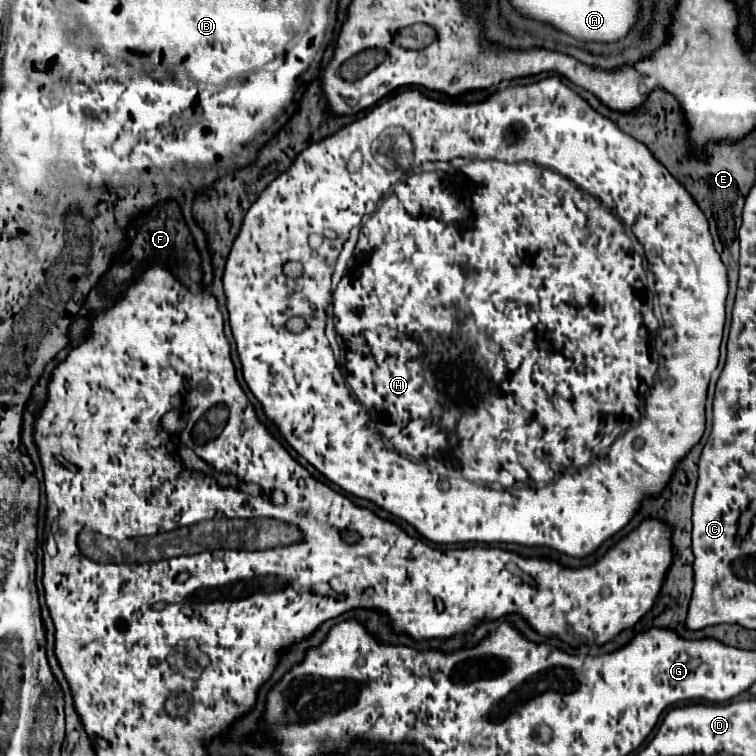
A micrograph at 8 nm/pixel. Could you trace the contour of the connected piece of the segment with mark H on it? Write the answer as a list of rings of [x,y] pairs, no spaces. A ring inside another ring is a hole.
[[[552,75],[552,77],[546,77],[546,79],[540,79],[540,81],[536,81],[536,83],[528,83],[528,85],[508,85],[508,87],[504,87],[504,89],[498,89],[498,91],[494,91],[494,93],[492,93],[492,95],[488,95],[488,99],[484,99],[484,101],[476,101],[476,103],[460,103],[460,101],[440,101],[440,99],[432,99],[432,97],[430,97],[430,95],[426,95],[426,93],[424,93],[424,91],[420,91],[420,89],[408,89],[408,91],[402,91],[402,93],[396,93],[396,95],[394,95],[394,97],[388,97],[388,99],[386,99],[386,101],[382,101],[382,103],[380,103],[380,105],[376,105],[376,107],[374,107],[374,109],[372,109],[372,111],[370,111],[370,113],[368,113],[368,115],[366,115],[366,117],[362,117],[362,119],[356,119],[356,121],[352,121],[352,123],[348,123],[348,125],[344,125],[344,127],[342,127],[342,129],[338,129],[338,131],[336,131],[336,133],[334,133],[334,135],[330,135],[330,137],[324,137],[324,139],[322,139],[322,141],[318,141],[318,143],[314,143],[314,145],[310,145],[310,147],[308,147],[308,149],[304,149],[304,151],[302,151],[302,153],[300,153],[300,155],[298,155],[298,157],[296,157],[296,161],[294,161],[294,163],[292,163],[292,165],[290,165],[290,167],[288,167],[288,171],[284,171],[284,173],[282,173],[282,175],[280,175],[280,177],[276,177],[276,179],[274,179],[274,181],[272,181],[272,183],[270,183],[270,185],[268,185],[268,187],[266,187],[266,189],[264,189],[264,191],[262,191],[262,193],[260,193],[260,197],[258,197],[258,199],[256,199],[256,203],[254,203],[254,205],[252,205],[252,207],[250,207],[250,209],[248,209],[248,213],[246,213],[246,215],[244,215],[244,223],[242,223],[242,229],[246,229],[246,233],[254,233],[254,235],[258,235],[258,237],[262,237],[262,239],[260,239],[260,243],[258,243],[258,239],[256,239],[256,243],[234,243],[234,247],[238,247],[238,245],[242,245],[242,247],[244,247],[244,245],[246,245],[246,249],[232,249],[232,257],[228,257],[228,261],[226,261],[226,271],[224,271],[224,295],[226,295],[226,309],[228,309],[228,315],[230,315],[230,329],[232,329],[232,335],[234,335],[234,341],[236,341],[236,351],[238,351],[238,359],[240,359],[240,363],[242,363],[242,375],[244,375],[244,379],[246,379],[246,383],[248,383],[248,387],[250,387],[250,391],[252,391],[252,393],[254,393],[254,397],[256,397],[256,399],[258,399],[258,401],[260,401],[260,403],[262,403],[262,409],[264,409],[264,415],[266,415],[266,417],[268,417],[268,419],[270,419],[270,421],[272,421],[272,423],[274,423],[274,425],[276,425],[276,427],[278,427],[278,431],[280,431],[280,433],[282,433],[282,437],[284,437],[284,439],[286,439],[286,441],[288,441],[288,445],[290,445],[290,447],[292,447],[292,449],[294,449],[294,451],[296,451],[296,453],[298,453],[298,455],[300,455],[300,457],[304,457],[304,459],[306,459],[306,461],[308,461],[308,463],[310,463],[310,465],[312,465],[312,467],[314,467],[314,469],[316,469],[316,471],[318,471],[318,473],[322,473],[322,475],[324,475],[324,477],[326,477],[326,479],[328,479],[328,481],[332,481],[332,483],[334,483],[334,485],[338,485],[338,487],[340,487],[340,489],[342,489],[342,491],[346,491],[346,493],[350,493],[350,495],[356,495],[356,497],[360,497],[360,499],[366,499],[366,501],[372,501],[372,503],[376,503],[376,505],[378,505],[378,507],[380,507],[380,509],[384,509],[384,511],[386,511],[386,513],[392,513],[392,515],[394,515],[394,517],[398,517],[398,519],[402,519],[402,521],[406,521],[406,523],[410,523],[410,525],[412,525],[412,527],[414,527],[414,529],[416,529],[416,531],[418,531],[418,533],[420,533],[420,535],[422,535],[422,537],[426,537],[426,539],[428,539],[428,541],[432,541],[432,543],[438,543],[438,545],[452,545],[452,543],[516,543],[516,545],[522,545],[522,547],[548,547],[548,549],[554,549],[554,551],[560,551],[560,553],[566,553],[566,555],[570,555],[570,557],[578,557],[578,559],[584,559],[584,557],[588,557],[588,555],[592,555],[592,553],[594,553],[594,551],[596,551],[596,549],[598,549],[598,547],[600,547],[600,545],[602,545],[602,543],[604,543],[604,541],[608,541],[608,539],[610,539],[610,537],[612,537],[612,535],[616,535],[616,533],[618,533],[618,531],[622,531],[622,529],[624,529],[624,527],[626,527],[626,525],[628,525],[628,523],[630,523],[630,521],[632,521],[632,517],[634,517],[634,515],[636,515],[636,513],[638,513],[638,511],[640,511],[640,507],[642,507],[642,501],[644,501],[644,499],[648,499],[648,497],[654,497],[654,495],[658,495],[658,493],[660,493],[660,491],[662,491],[662,487],[666,487],[666,483],[670,483],[670,475],[674,475],[674,467],[678,467],[678,463],[680,463],[680,461],[682,461],[682,459],[684,459],[684,457],[686,457],[686,455],[688,455],[688,453],[690,453],[690,451],[692,451],[692,447],[694,447],[694,445],[698,445],[698,441],[700,441],[700,439],[702,439],[702,435],[704,435],[704,403],[706,403],[706,391],[708,391],[708,383],[710,383],[710,375],[712,375],[712,371],[714,371],[714,369],[716,369],[716,365],[718,365],[718,355],[720,355],[720,341],[722,341],[722,329],[724,329],[724,319],[726,319],[726,295],[728,295],[728,275],[726,275],[726,265],[722,265],[722,259],[718,259],[718,251],[714,251],[714,239],[710,239],[710,225],[708,225],[708,223],[706,223],[706,217],[704,217],[704,215],[702,215],[702,211],[700,211],[700,207],[698,207],[698,205],[696,205],[696,203],[694,203],[694,199],[690,199],[690,195],[688,195],[688,191],[686,191],[686,189],[682,189],[682,185],[680,185],[680,183],[678,183],[678,181],[676,181],[676,179],[674,179],[674,177],[672,177],[672,175],[670,175],[670,171],[666,171],[666,167],[662,167],[662,163],[656,163],[656,159],[654,159],[654,155],[650,155],[650,149],[646,149],[646,147],[644,147],[644,143],[638,143],[638,139],[634,139],[634,137],[630,137],[630,135],[624,135],[624,131],[622,131],[622,129],[620,129],[620,127],[618,127],[618,125],[616,125],[616,123],[614,123],[614,121],[610,121],[610,119],[608,119],[608,117],[604,117],[604,115],[602,115],[602,113],[598,113],[598,111],[596,111],[596,109],[594,109],[594,107],[590,107],[590,105],[588,105],[588,103],[586,103],[586,101],[584,101],[584,99],[582,99],[582,97],[580,97],[580,95],[578,95],[578,93],[574,93],[574,91],[572,91],[572,89],[570,89],[570,87],[568,87],[568,85],[566,85],[566,83],[564,83],[564,81],[562,81],[562,79],[560,79],[560,77],[558,77],[558,75]],[[378,127],[382,127],[382,129],[386,129],[386,127],[402,127],[402,129],[404,129],[404,131],[406,131],[406,133],[408,133],[408,135],[410,135],[410,139],[412,139],[412,145],[414,145],[414,165],[420,165],[420,163],[424,163],[424,161],[450,161],[450,159],[454,159],[454,157],[468,157],[468,159],[470,159],[470,161],[468,161],[468,165],[466,165],[466,173],[456,173],[456,175],[452,175],[452,173],[442,173],[442,171],[432,171],[432,173],[426,173],[426,171],[424,171],[424,173],[412,173],[412,175],[406,175],[406,173],[404,173],[404,171],[402,171],[402,169],[400,169],[400,171],[398,171],[398,169],[396,169],[396,171],[388,171],[388,169],[384,169],[384,167],[382,167],[382,165],[380,165],[380,163],[376,163],[376,159],[374,159],[374,155],[372,155],[372,149],[370,149],[370,147],[372,147],[372,143],[370,143],[370,141],[368,141],[368,137],[378,137]],[[354,153],[360,153],[360,155],[362,155],[362,165],[360,165],[360,167],[358,167],[358,169],[354,169],[354,171],[350,171],[350,169],[348,169],[348,163],[350,163],[350,161],[352,161],[352,157],[354,157]],[[366,213],[370,213],[370,217],[367,217],[367,218],[368,218],[368,221],[366,221],[366,223],[364,223],[364,225],[363,225],[363,224],[362,224],[362,223],[361,223],[361,224],[359,224],[359,225],[358,225],[358,223],[360,223],[360,221],[362,221],[362,217],[364,217],[364,215],[366,215]],[[622,221],[626,221],[626,225],[628,225],[628,227],[630,227],[630,229],[632,229],[632,233],[634,233],[634,235],[636,235],[636,237],[638,237],[638,241],[640,241],[640,243],[642,243],[642,247],[644,247],[644,255],[646,255],[646,261],[648,261],[648,265],[650,265],[650,269],[652,269],[652,271],[654,271],[654,275],[656,275],[656,291],[658,291],[658,299],[660,299],[660,309],[662,309],[662,327],[678,327],[678,329],[680,329],[680,331],[682,331],[682,335],[678,335],[678,343],[664,343],[664,359],[666,359],[666,363],[664,363],[664,369],[660,369],[660,373],[658,373],[658,353],[656,353],[656,351],[654,351],[654,347],[652,347],[652,337],[654,337],[654,327],[658,327],[658,319],[656,319],[656,315],[654,315],[654,311],[652,311],[652,303],[650,303],[650,301],[648,301],[648,295],[646,295],[646,287],[640,287],[640,289],[638,289],[638,281],[640,281],[640,271],[638,271],[638,253],[636,253],[636,251],[634,251],[634,245],[632,245],[632,239],[630,239],[630,237],[628,237],[628,233],[626,233],[626,227],[624,227],[624,223],[622,223]],[[288,261],[300,261],[300,263],[302,263],[302,265],[304,265],[304,277],[300,277],[300,279],[298,279],[298,281],[296,281],[296,279],[288,279],[288,277],[286,277],[286,275],[284,275],[284,271],[282,271],[282,267],[284,267],[284,263],[288,263]],[[345,272],[346,272],[346,279],[348,279],[348,283],[339,283],[339,282],[340,282],[340,280],[341,280],[341,279],[342,279],[342,278],[343,278],[343,277],[344,277],[344,275],[345,275]],[[330,275],[332,275],[332,278],[331,278],[331,280],[332,280],[332,282],[331,282],[331,292],[333,292],[333,291],[334,291],[334,290],[335,290],[335,289],[336,289],[336,291],[334,291],[334,293],[332,293],[332,306],[331,306],[331,305],[330,305],[330,306],[329,306],[329,307],[328,307],[328,309],[327,309],[327,317],[328,317],[328,319],[327,319],[327,324],[326,324],[326,335],[324,335],[324,329],[322,329],[322,327],[324,327],[324,325],[320,325],[320,323],[310,323],[310,325],[308,325],[308,327],[310,327],[310,329],[304,329],[304,331],[302,331],[302,333],[300,333],[300,335],[302,335],[302,337],[300,337],[300,335],[296,335],[296,333],[290,333],[290,331],[288,331],[288,329],[286,329],[286,321],[288,321],[288,319],[290,319],[290,317],[292,317],[292,315],[302,315],[302,307],[322,307],[322,303],[324,303],[324,305],[326,305],[326,303],[328,303],[328,299],[324,299],[324,301],[322,301],[322,299],[318,299],[318,293],[322,293],[322,289],[324,289],[324,293],[326,293],[326,297],[328,297],[328,283],[330,283]],[[304,281],[318,281],[318,283],[320,283],[320,281],[322,281],[322,283],[324,283],[324,285],[326,285],[326,287],[322,287],[322,285],[320,285],[320,287],[314,287],[314,291],[312,291],[312,289],[306,289],[306,291],[300,291],[300,287],[302,287],[302,283],[304,283]],[[335,327],[360,327],[360,349],[358,349],[358,361],[350,361],[350,363],[346,363],[346,367],[344,367],[344,375],[342,375],[342,371],[340,371],[340,367],[338,367],[338,363],[336,363],[336,359],[337,359],[337,361],[340,361],[340,360],[341,360],[341,358],[340,358],[340,357],[341,357],[341,356],[342,356],[342,350],[341,350],[341,349],[340,349],[340,348],[332,348],[332,349],[330,349],[330,345],[331,345],[331,347],[333,347],[333,346],[336,346],[336,333],[335,333],[335,330],[334,330],[334,328],[335,328]],[[452,381],[454,381],[454,411],[456,411],[456,407],[458,407],[458,409],[460,409],[460,413],[462,413],[462,411],[464,411],[464,413],[466,413],[466,411],[468,411],[468,403],[470,403],[470,421],[462,421],[462,419],[460,419],[460,417],[454,417],[454,423],[448,423],[448,421],[444,421],[444,413],[446,413],[446,411],[450,411],[450,409],[452,409],[452,397],[450,397],[450,389],[452,389]],[[638,437],[644,437],[644,447],[640,447],[640,449],[636,449],[636,447],[634,447],[634,439],[638,439]],[[446,461],[454,461],[454,463],[456,463],[456,461],[458,461],[458,465],[462,465],[462,467],[460,467],[460,471],[448,471],[448,469],[446,469]],[[442,481],[448,481],[448,489],[442,489]]]

